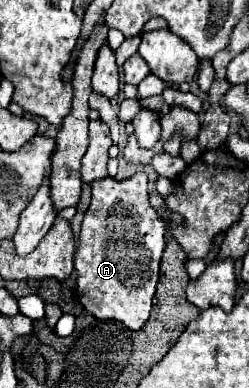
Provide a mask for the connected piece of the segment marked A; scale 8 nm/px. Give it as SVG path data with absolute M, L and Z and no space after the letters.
M144 172L122 182L110 176L94 180L92 202L84 214L80 246L74 254L74 268L78 270L76 296L84 310L98 320L118 320L130 330L140 330L150 316L160 258L166 246L164 222L160 222L148 198Z

